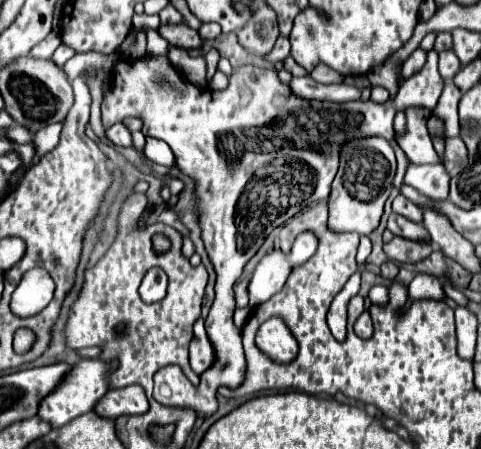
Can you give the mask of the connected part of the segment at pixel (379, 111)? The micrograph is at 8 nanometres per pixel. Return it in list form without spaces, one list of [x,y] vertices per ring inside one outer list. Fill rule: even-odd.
[[[178,46],[168,48],[168,58],[144,56],[138,60],[120,58],[116,62],[112,90],[102,102],[102,126],[110,128],[126,116],[140,118],[142,134],[164,140],[176,156],[176,166],[198,184],[202,240],[218,274],[216,300],[206,318],[208,338],[216,344],[216,364],[204,372],[200,386],[196,386],[192,398],[182,406],[196,408],[206,418],[218,408],[216,390],[224,384],[226,374],[244,372],[246,368],[240,330],[232,322],[236,308],[234,284],[244,264],[276,226],[284,224],[310,202],[328,198],[330,184],[338,172],[340,150],[346,142],[370,136],[392,140],[396,110],[408,106],[432,110],[440,98],[444,80],[438,74],[438,52],[430,50],[426,52],[422,70],[400,84],[394,100],[386,104],[372,100],[336,104],[298,98],[288,84],[280,82],[276,70],[256,66],[236,68],[224,90],[200,90],[206,88],[206,60],[202,56],[194,58]],[[174,64],[192,82],[188,82],[188,88]]]

